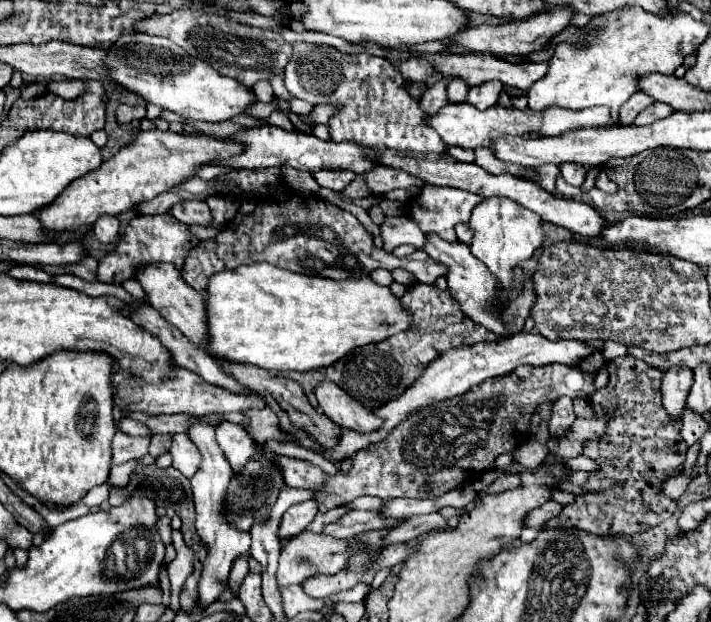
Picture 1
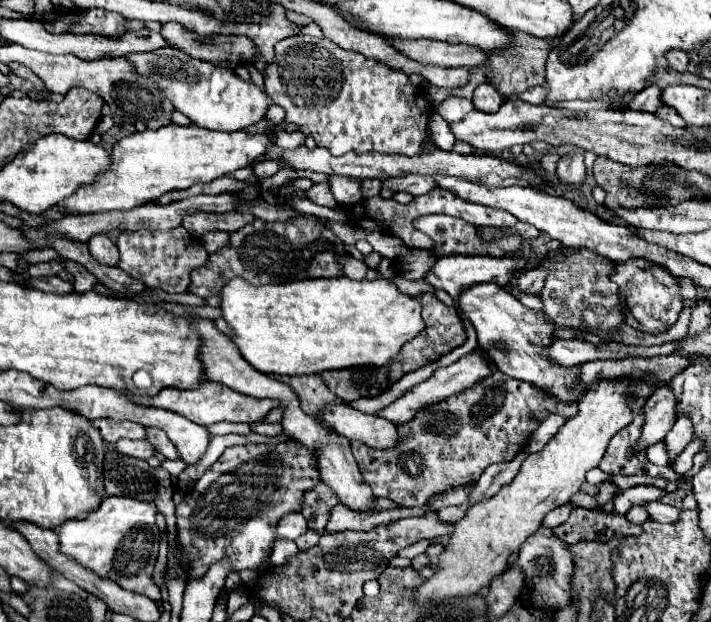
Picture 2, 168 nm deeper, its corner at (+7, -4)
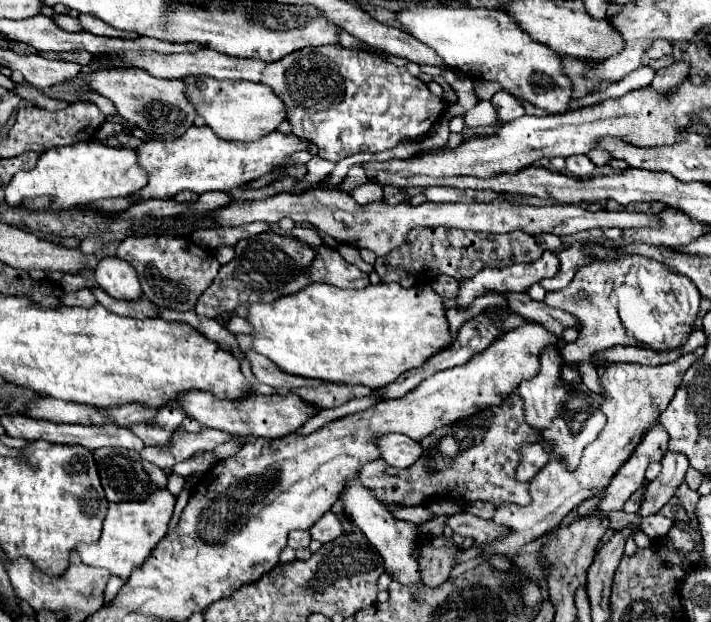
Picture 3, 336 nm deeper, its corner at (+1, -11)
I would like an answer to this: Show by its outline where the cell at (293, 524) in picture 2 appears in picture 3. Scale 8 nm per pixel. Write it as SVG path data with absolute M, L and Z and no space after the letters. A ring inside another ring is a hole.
M293 530L289 534L289 546L291 548L301 548L301 546L307 546L311 542L311 536L309 536L309 530Z

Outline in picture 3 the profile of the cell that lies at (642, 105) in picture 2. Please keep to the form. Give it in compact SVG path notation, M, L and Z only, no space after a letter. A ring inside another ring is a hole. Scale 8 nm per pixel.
M673 62L669 68L657 70L657 76L653 78L651 86L657 92L661 92L661 96L667 96L667 94L673 92L673 88L677 88L685 80L687 72L689 72L689 66L687 64L675 64Z

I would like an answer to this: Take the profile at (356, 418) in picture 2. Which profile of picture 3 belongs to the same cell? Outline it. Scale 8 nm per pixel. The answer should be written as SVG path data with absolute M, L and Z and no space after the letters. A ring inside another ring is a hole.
M385 434L375 440L381 458L397 468L409 468L421 456L421 444L403 434Z

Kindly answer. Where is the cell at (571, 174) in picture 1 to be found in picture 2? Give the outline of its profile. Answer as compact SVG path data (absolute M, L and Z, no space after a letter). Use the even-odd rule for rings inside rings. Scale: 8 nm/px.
M569 153L563 155L557 163L557 177L563 183L571 183L571 185L579 185L585 181L585 163L583 163L583 155L579 153Z

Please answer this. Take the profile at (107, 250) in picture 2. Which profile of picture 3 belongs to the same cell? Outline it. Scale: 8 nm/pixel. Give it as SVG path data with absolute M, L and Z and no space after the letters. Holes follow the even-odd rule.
M107 254L97 264L95 280L113 298L137 300L141 296L141 286L139 286L139 280L137 280L137 272L133 272L133 268L117 256Z

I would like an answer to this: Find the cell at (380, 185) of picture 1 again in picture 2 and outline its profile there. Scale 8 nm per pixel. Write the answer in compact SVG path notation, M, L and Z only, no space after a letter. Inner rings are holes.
M403 175L393 181L383 181L383 187L391 187L395 191L407 191L411 195L423 195L437 187L435 179L431 175Z

